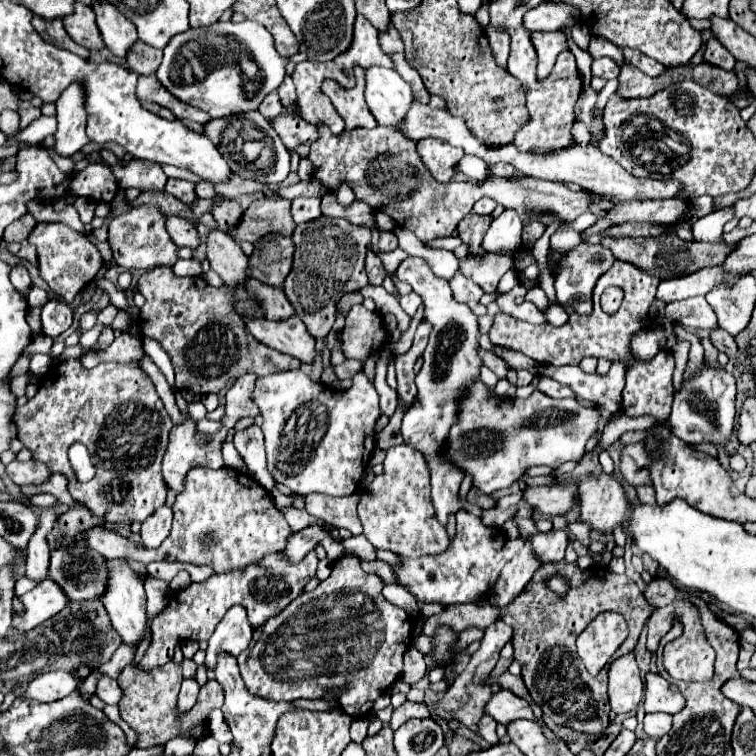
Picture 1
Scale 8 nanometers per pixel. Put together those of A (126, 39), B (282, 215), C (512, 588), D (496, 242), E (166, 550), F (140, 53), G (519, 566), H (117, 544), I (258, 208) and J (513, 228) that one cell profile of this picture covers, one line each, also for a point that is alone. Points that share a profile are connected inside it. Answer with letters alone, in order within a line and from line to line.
A
B I
C G
D J
E H
F

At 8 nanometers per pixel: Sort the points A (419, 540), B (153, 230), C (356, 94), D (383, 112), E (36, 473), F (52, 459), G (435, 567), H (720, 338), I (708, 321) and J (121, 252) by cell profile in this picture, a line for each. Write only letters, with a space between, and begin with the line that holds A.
A
B J
C
D
E
F
G
H
I

